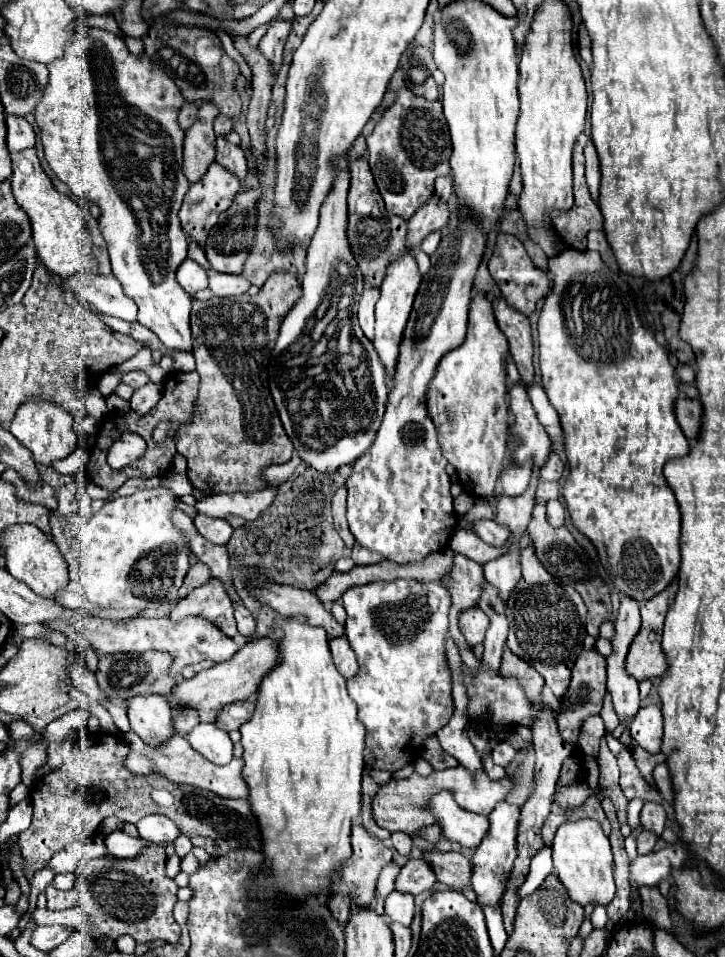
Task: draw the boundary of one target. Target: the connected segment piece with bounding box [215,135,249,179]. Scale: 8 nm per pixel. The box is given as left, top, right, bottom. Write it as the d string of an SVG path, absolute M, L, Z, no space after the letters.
M223 136L216 137L216 157L215 161L223 167L227 167L229 171L235 171L235 175L239 175L241 179L245 179L247 175L247 159L245 159L245 151L239 145L233 145L229 141L225 141Z

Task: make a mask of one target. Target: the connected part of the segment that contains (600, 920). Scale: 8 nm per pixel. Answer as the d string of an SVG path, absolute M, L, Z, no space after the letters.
M597 905L595 911L591 913L591 923L595 929L605 929L607 927L607 907L605 905Z

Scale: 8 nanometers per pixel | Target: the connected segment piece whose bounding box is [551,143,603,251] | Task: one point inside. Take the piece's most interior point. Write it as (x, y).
(572, 226)

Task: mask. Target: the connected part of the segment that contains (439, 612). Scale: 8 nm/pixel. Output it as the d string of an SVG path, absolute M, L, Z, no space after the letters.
M395 579L351 587L341 599L347 611L345 635L359 661L359 673L347 681L347 691L357 703L359 719L367 729L363 751L365 765L371 769L397 771L409 761L417 759L423 741L447 725L455 709L451 697L451 673L445 653L451 593L437 581L419 583L415 579Z

